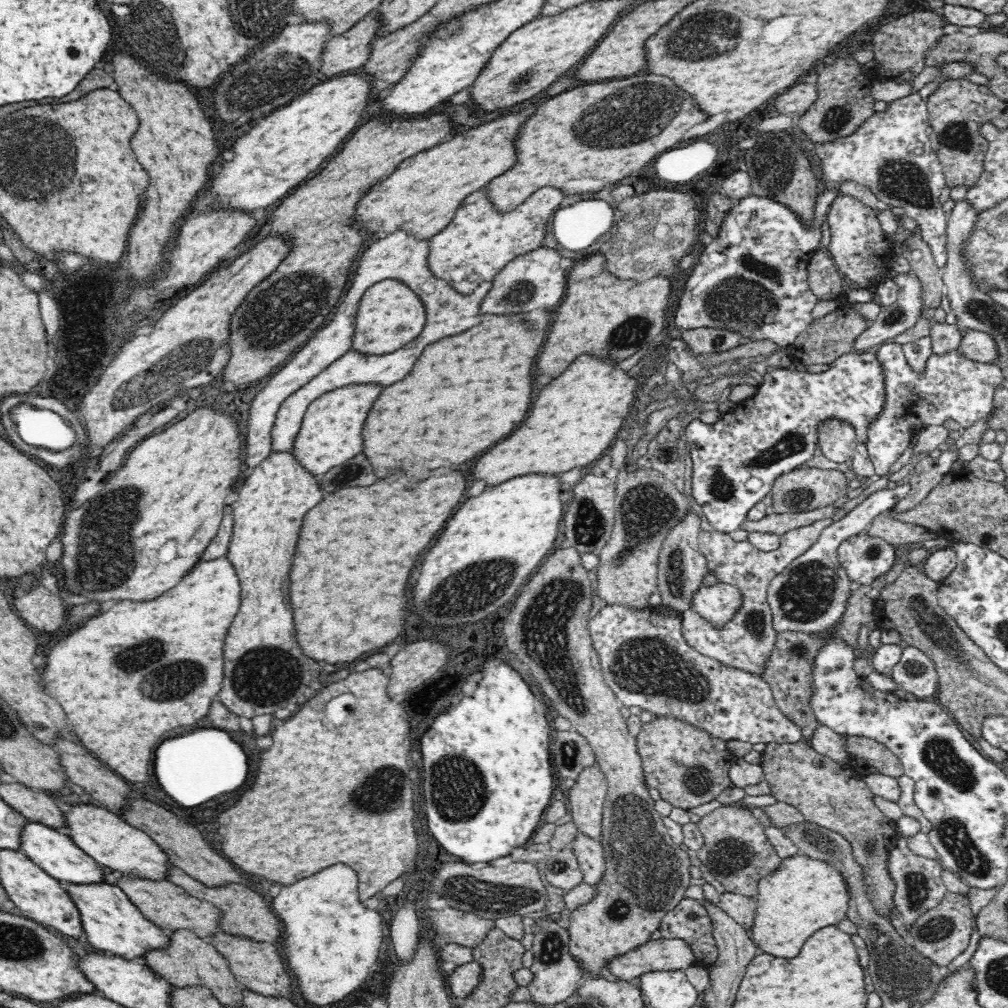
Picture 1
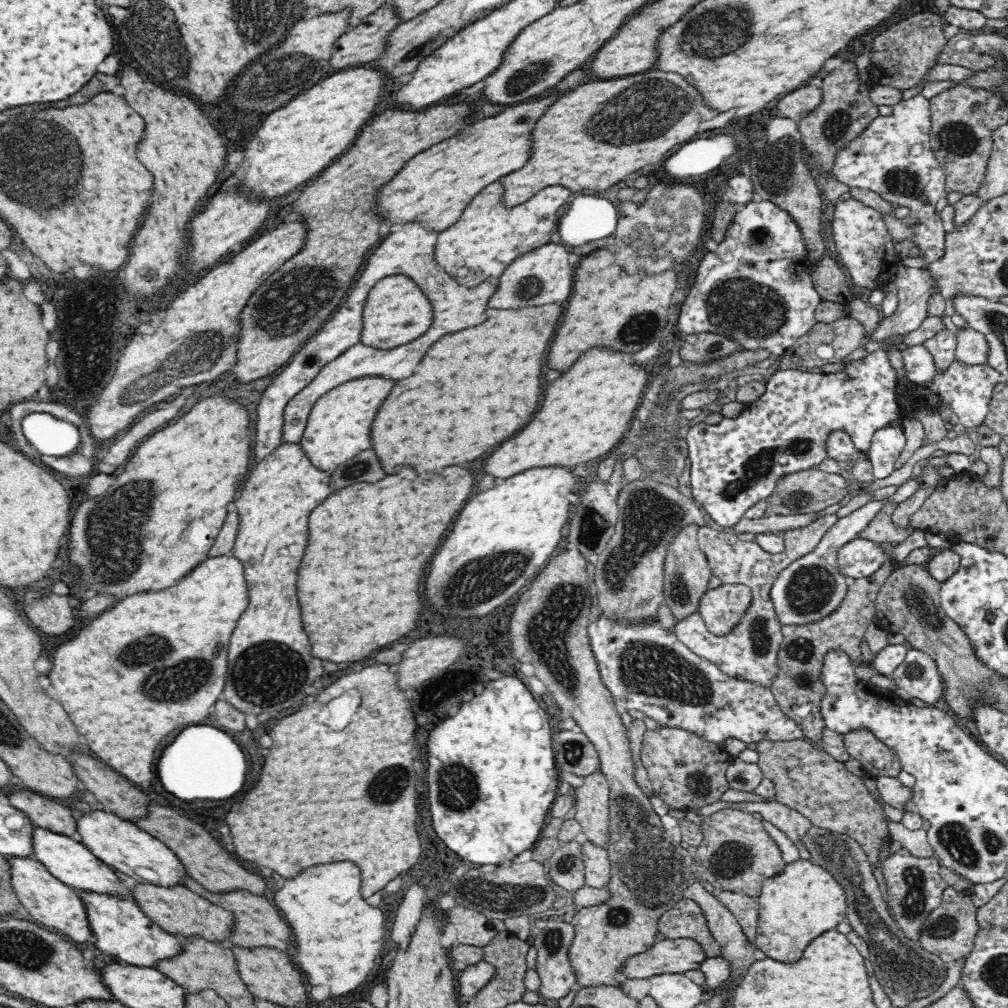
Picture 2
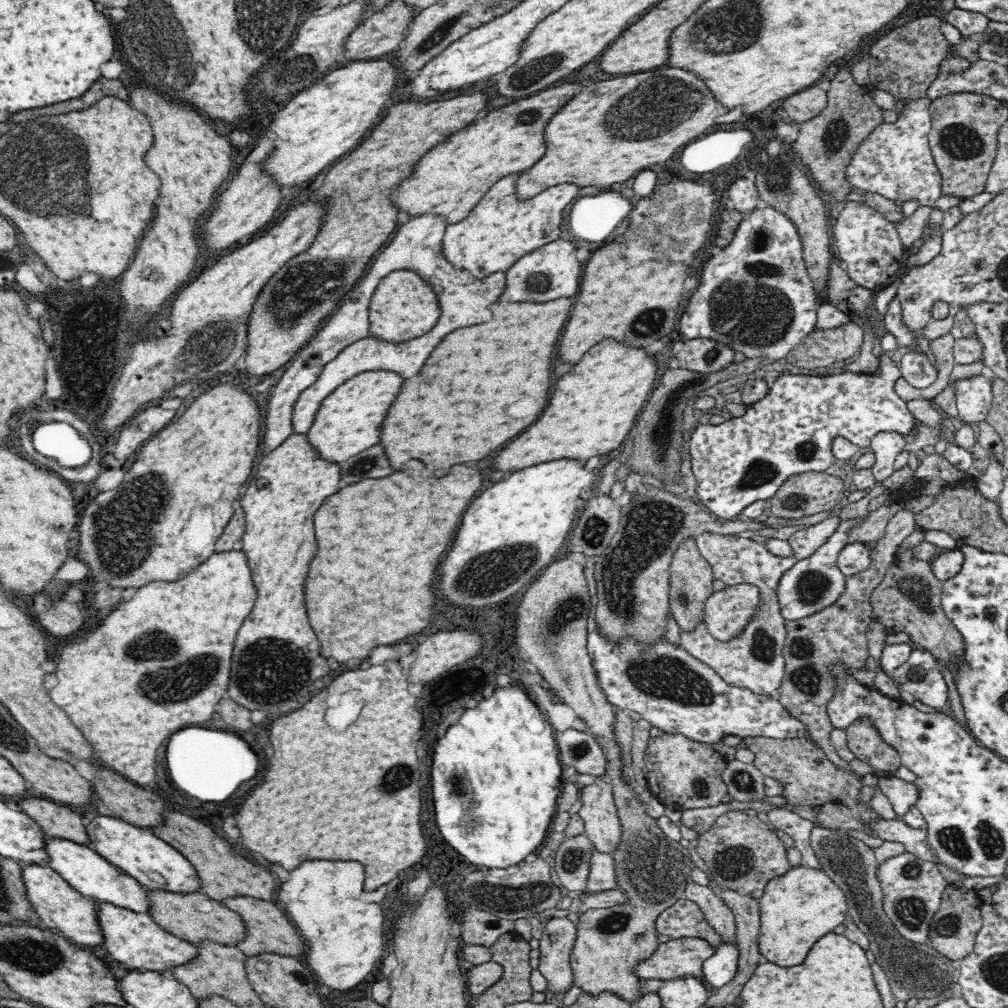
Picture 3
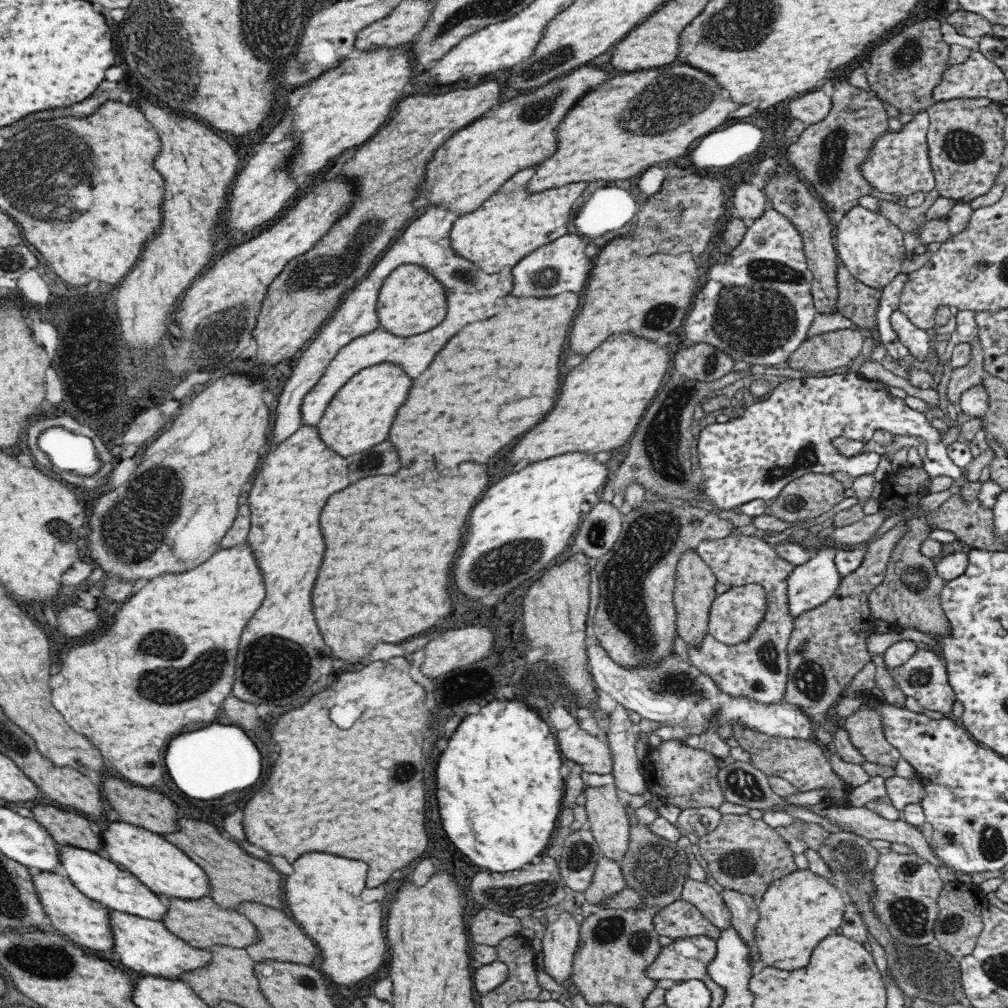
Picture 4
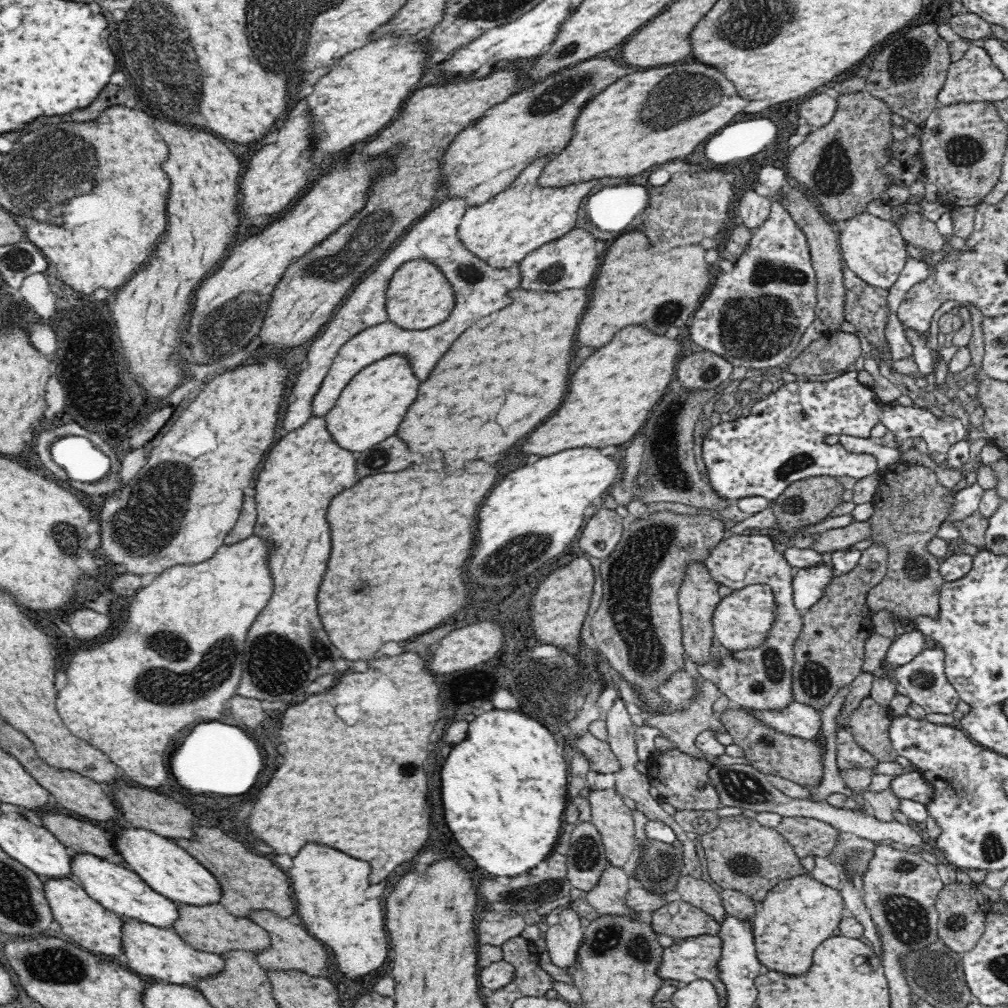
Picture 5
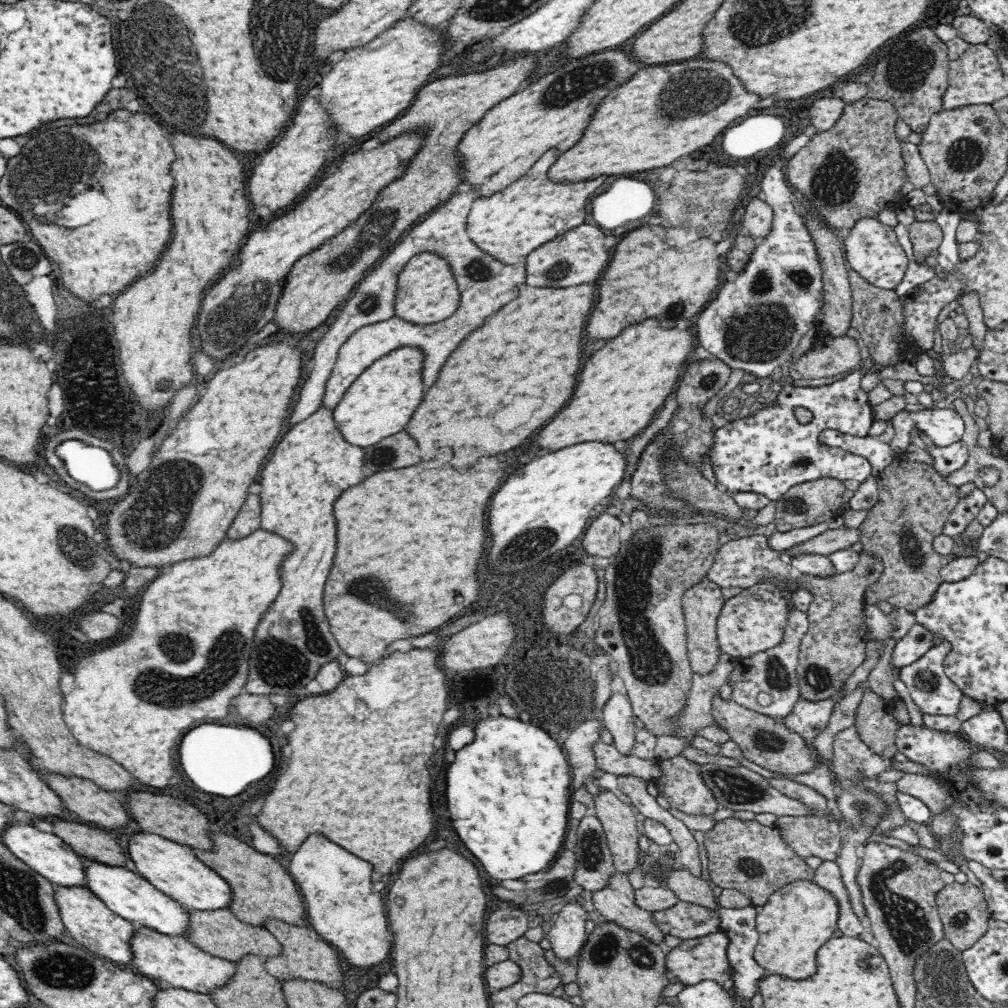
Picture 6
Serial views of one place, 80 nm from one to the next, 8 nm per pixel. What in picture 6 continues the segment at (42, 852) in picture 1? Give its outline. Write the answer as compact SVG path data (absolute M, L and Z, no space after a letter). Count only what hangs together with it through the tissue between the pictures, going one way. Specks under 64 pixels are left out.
M84 858L86 888L119 917L170 936L181 936L188 926L188 910L173 898L154 888L146 878L122 866L110 866Z

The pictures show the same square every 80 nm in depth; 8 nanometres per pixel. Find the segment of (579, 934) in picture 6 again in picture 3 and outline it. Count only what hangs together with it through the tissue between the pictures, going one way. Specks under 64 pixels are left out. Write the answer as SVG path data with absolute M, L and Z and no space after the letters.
M566 917L547 920L539 941L538 970L546 979L550 993L566 993L574 986L570 954L577 937L575 925Z

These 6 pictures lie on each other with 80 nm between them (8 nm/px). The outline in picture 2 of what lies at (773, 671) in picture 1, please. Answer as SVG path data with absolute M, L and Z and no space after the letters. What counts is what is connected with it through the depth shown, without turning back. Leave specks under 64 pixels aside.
M893 561L888 562L870 578L849 581L850 585L842 604L826 618L802 626L781 626L783 642L778 655L776 655L778 674L772 680L770 687L782 712L798 723L798 726L802 728L804 738L814 744L820 740L820 736L822 736L820 732L825 727L822 713L820 713L820 700L824 696L823 680L820 679L822 660L828 652L840 649L846 652L846 655L855 664L863 662L860 642L868 630L868 625L874 622L877 594L886 580L890 578L895 566Z

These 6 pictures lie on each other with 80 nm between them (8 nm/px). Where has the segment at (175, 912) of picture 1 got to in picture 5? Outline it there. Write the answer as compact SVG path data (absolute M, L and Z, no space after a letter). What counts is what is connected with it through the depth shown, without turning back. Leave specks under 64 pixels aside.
M219 902L194 906L193 904L176 903L178 920L172 924L176 931L190 946L208 953L224 954L228 950L249 950L256 952L270 946L270 935L260 925L247 918L230 914Z

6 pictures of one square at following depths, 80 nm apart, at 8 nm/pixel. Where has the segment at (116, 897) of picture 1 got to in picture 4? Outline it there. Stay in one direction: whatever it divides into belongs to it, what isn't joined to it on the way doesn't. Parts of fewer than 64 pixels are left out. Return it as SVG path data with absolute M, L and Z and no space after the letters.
M108 908L108 921L110 921L110 933L114 937L112 951L118 954L124 966L132 970L179 980L180 974L196 970L200 966L206 966L206 962L210 962L210 953L207 949L194 948L185 940L178 938L164 926L162 920L150 920Z

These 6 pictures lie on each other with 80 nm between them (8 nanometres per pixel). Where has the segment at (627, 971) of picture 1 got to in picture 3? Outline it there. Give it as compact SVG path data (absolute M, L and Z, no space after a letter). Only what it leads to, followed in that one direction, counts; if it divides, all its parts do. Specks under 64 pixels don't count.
M690 937L670 939L660 943L650 958L638 962L632 968L632 973L642 980L659 979L661 982L690 974L712 992L714 989L710 989L702 972L702 965L714 953L706 939Z

